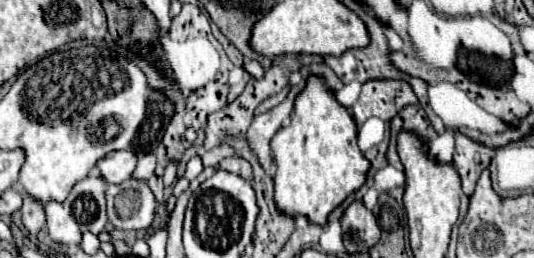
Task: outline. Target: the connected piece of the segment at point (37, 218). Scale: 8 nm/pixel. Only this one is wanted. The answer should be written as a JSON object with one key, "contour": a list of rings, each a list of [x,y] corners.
{"contour":[[[27,194],[23,198],[21,214],[23,214],[23,224],[29,230],[29,234],[35,236],[45,226],[45,210],[43,210],[43,204],[39,200],[27,196]]]}

